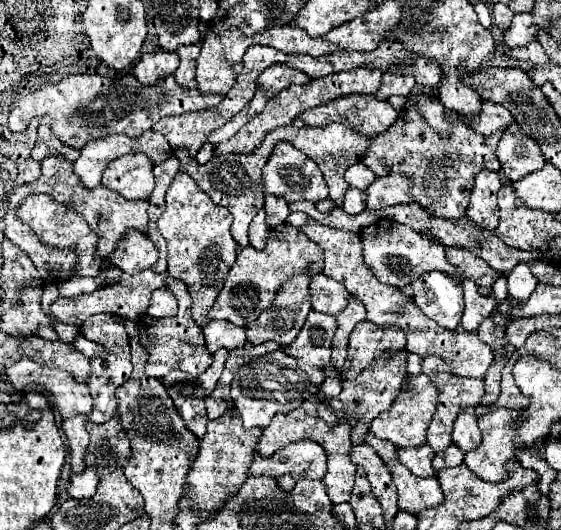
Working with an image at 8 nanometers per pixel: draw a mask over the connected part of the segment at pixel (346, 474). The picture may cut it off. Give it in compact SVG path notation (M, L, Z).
M304 401L298 409L286 413L286 415L274 415L272 423L268 427L264 427L264 433L260 437L260 443L258 443L258 453L262 457L270 457L274 455L278 449L282 449L284 445L288 443L294 443L294 441L302 441L302 439L310 439L310 441L316 441L318 445L324 447L326 451L326 457L328 457L328 467L326 467L326 475L322 479L322 483L326 485L326 493L330 497L332 503L344 503L348 501L352 489L354 489L354 475L356 475L356 467L350 463L350 425L344 423L344 425L328 425L326 421L320 419L318 411L316 411L316 401Z

